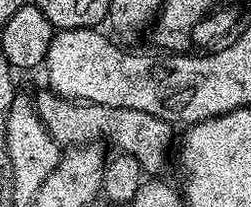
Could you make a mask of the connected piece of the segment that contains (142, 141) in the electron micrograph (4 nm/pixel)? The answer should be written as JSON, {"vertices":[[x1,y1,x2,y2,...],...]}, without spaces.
{"vertices":[[50,88,42,89,33,94,35,111,41,124,45,124,49,136,53,136,53,140,59,143,60,147,70,148,104,142,108,147,116,146,114,149,118,153,136,158,143,171,151,176,158,175,155,173,166,164,167,153,171,150,172,123,144,110,109,108,92,102,75,102,71,98,62,98]]}

